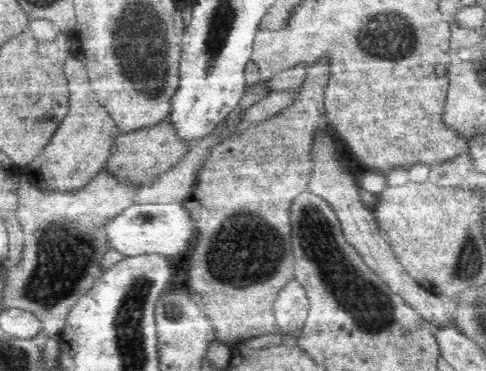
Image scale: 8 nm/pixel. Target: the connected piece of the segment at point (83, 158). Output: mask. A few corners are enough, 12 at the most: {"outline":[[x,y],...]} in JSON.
{"outline":[[65,60],[70,112],[23,175],[44,192],[86,188],[120,135]]}

